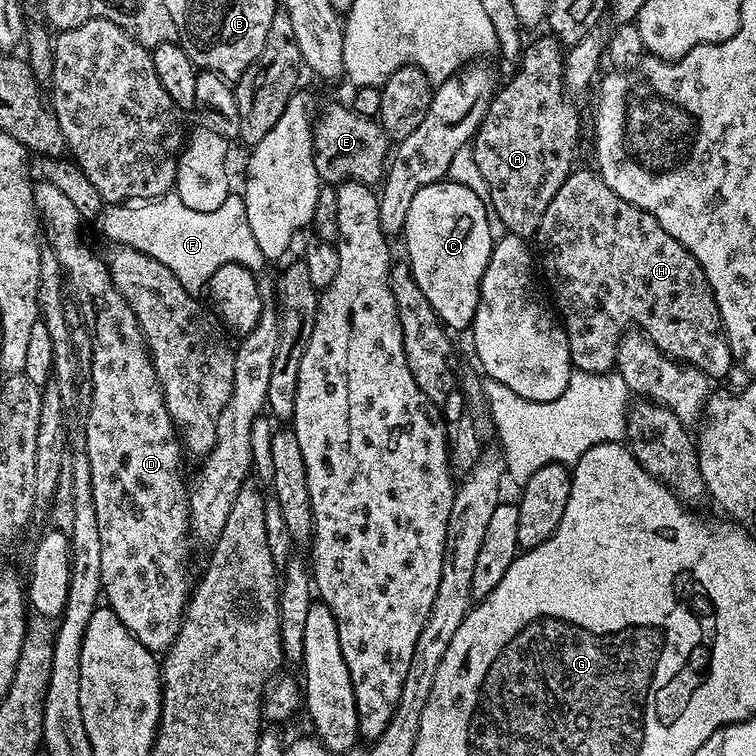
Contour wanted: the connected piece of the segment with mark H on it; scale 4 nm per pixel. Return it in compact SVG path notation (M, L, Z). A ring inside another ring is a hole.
M579 170L568 175L566 182L562 182L558 194L554 194L550 206L546 206L546 214L542 214L542 222L538 233L538 241L540 240L538 260L539 263L540 260L544 263L544 276L548 279L548 288L552 291L553 298L556 299L554 308L562 321L564 332L567 334L568 341L571 344L571 363L582 372L608 372L615 365L620 338L631 325L634 325L647 334L649 339L667 356L700 368L709 378L726 375L732 368L732 360L734 364L732 345L729 344L728 337L724 335L724 324L720 321L720 311L716 305L710 282L706 278L702 266L694 258L694 254L690 254L690 250L686 250L686 246L679 244L661 226L656 216L652 216L646 210L626 202L604 180L597 178L595 175L592 176L583 176Z

